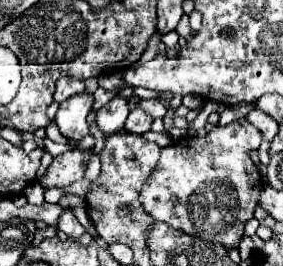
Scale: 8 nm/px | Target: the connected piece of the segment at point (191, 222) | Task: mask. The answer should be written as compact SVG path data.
M240 118L224 128L214 126L212 132L202 138L188 136L174 142L172 146L162 148L156 170L152 172L152 178L148 178L148 182L144 184L144 192L140 192L144 210L148 210L156 220L170 224L172 228L182 230L184 234L224 244L224 248L228 250L234 248L244 236L244 224L254 218L254 208L258 206L258 198L264 188L262 176L250 158L250 152L256 150L260 142L262 136L258 128Z

